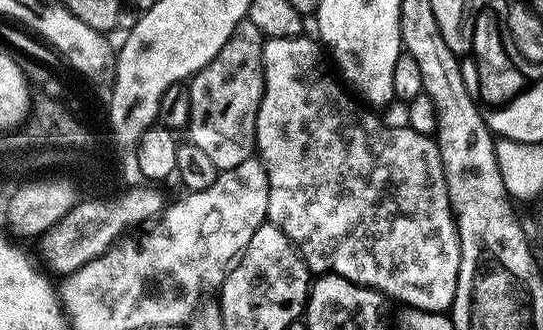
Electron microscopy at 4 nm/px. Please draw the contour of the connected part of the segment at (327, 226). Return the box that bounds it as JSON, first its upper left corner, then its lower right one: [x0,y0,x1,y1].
[255,37,465,312]

